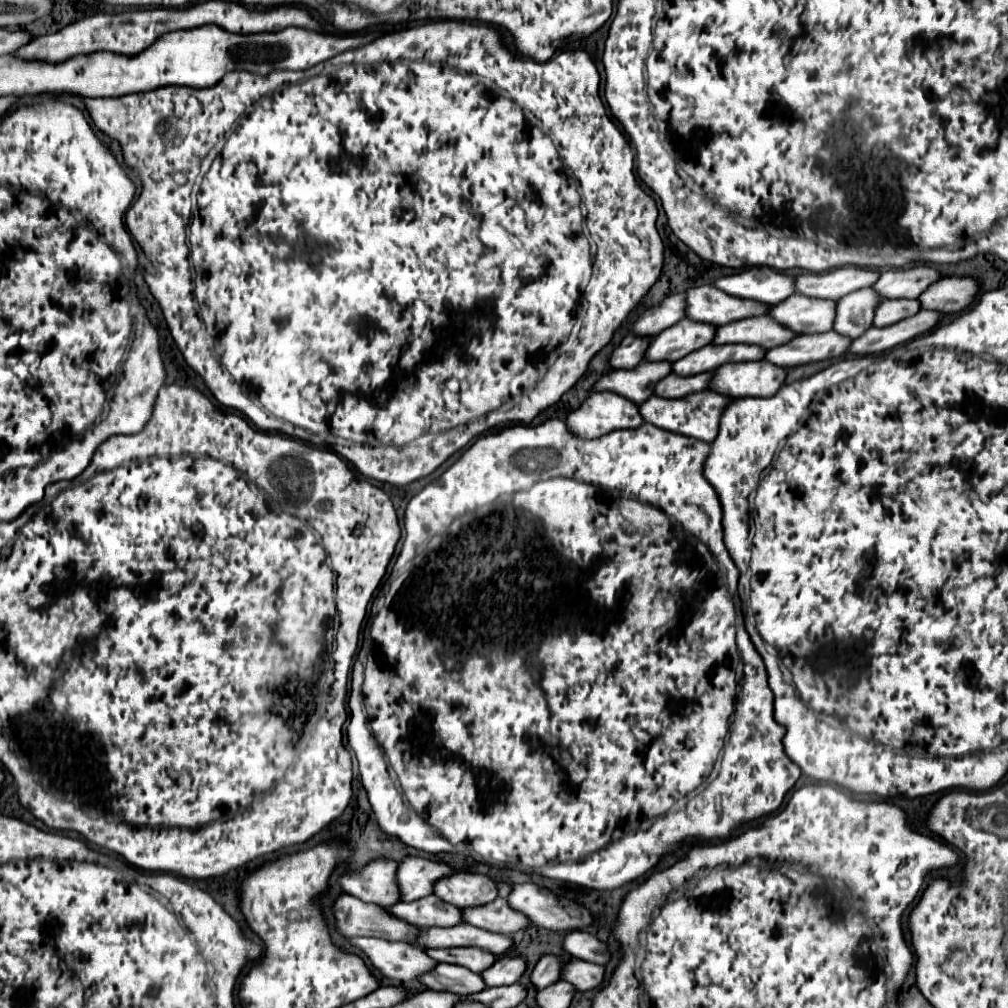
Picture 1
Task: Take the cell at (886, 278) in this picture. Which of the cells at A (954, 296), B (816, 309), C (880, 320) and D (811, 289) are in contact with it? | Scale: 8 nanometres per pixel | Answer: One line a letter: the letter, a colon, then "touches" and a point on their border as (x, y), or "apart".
A: touches (928, 287)
B: apart
C: touches (898, 298)
D: touches (876, 279)

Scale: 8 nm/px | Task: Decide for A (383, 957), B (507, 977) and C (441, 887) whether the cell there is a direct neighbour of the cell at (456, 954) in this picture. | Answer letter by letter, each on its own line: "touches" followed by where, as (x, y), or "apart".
A: touches (430, 956)
B: touches (488, 967)
C: apart

